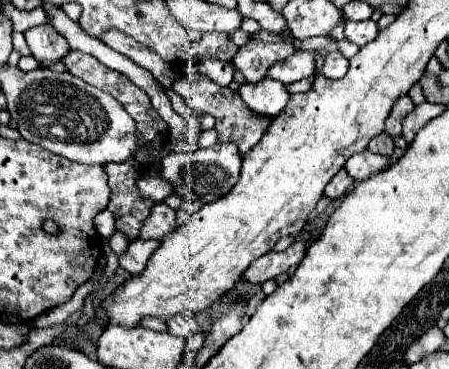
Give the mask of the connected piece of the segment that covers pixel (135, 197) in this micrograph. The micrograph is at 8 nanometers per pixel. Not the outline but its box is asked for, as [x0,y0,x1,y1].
[104,159,156,241]

